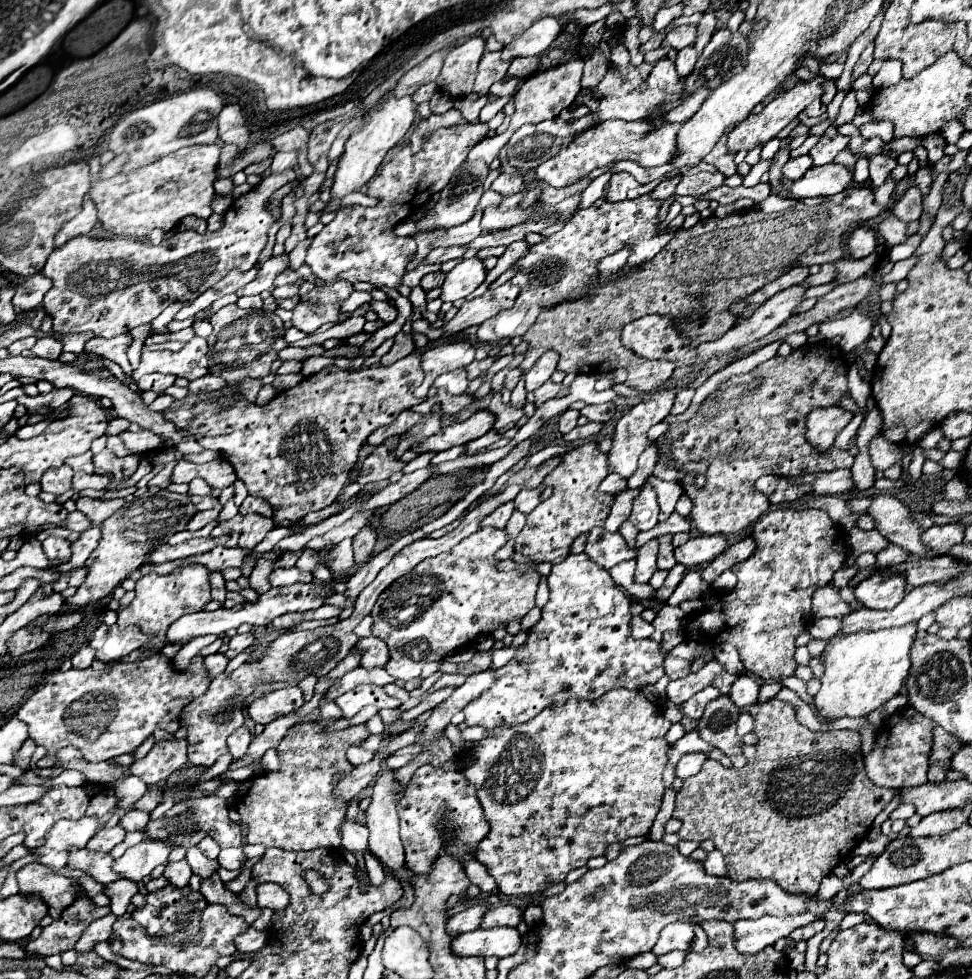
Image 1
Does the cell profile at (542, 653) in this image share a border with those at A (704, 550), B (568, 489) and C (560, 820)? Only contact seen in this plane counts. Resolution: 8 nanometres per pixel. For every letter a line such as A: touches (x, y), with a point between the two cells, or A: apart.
A: apart
B: touches (562, 560)
C: touches (563, 703)

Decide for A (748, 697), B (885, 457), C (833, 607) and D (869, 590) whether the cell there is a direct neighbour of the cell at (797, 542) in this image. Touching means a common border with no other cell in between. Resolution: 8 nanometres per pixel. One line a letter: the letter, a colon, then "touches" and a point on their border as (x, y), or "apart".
A: touches (755, 676)
B: apart
C: touches (813, 594)
D: apart

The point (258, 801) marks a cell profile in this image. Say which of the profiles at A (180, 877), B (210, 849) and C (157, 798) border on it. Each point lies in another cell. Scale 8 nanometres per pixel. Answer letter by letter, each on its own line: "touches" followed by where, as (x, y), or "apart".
A: apart
B: apart
C: apart

